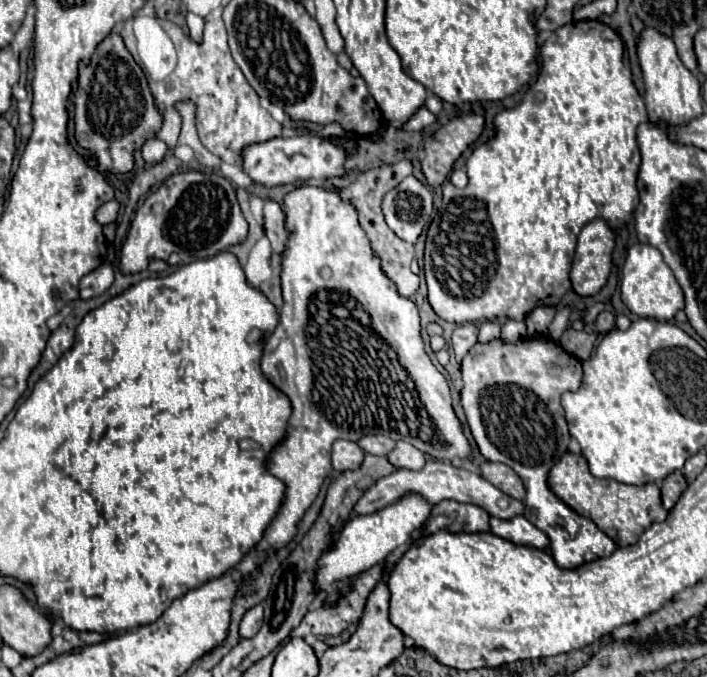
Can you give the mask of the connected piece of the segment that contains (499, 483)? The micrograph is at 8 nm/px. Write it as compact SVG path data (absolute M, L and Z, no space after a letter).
M484 462L480 470L482 470L482 478L494 484L498 490L506 492L508 496L514 496L516 500L524 500L524 492L526 492L524 484L510 466L498 462Z

